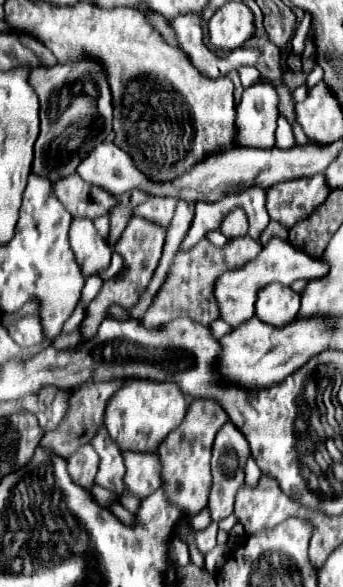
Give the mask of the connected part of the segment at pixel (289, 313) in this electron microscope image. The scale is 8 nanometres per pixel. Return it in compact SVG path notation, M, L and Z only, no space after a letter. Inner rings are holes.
M268 284L258 292L256 316L266 324L282 326L296 318L300 308L300 294L282 284Z

